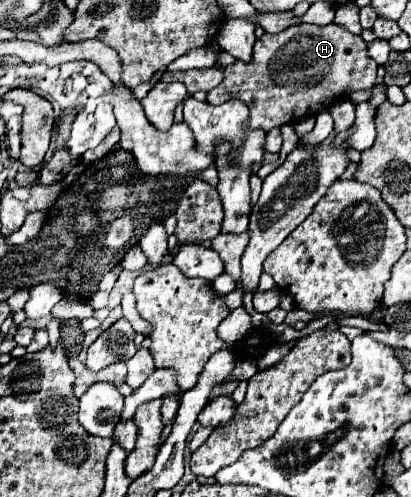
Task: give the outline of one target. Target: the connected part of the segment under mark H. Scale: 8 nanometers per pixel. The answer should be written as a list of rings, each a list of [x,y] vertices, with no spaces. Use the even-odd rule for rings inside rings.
[[[292,25],[276,35],[264,33],[252,53],[252,61],[244,67],[242,61],[236,61],[224,67],[224,81],[208,91],[206,101],[212,105],[220,105],[228,99],[242,99],[250,109],[250,125],[262,127],[266,131],[280,127],[282,123],[296,123],[306,117],[314,117],[322,111],[328,111],[336,101],[348,99],[356,91],[372,89],[376,83],[376,61],[368,57],[366,43],[360,35],[348,33],[342,27],[330,25]]]

